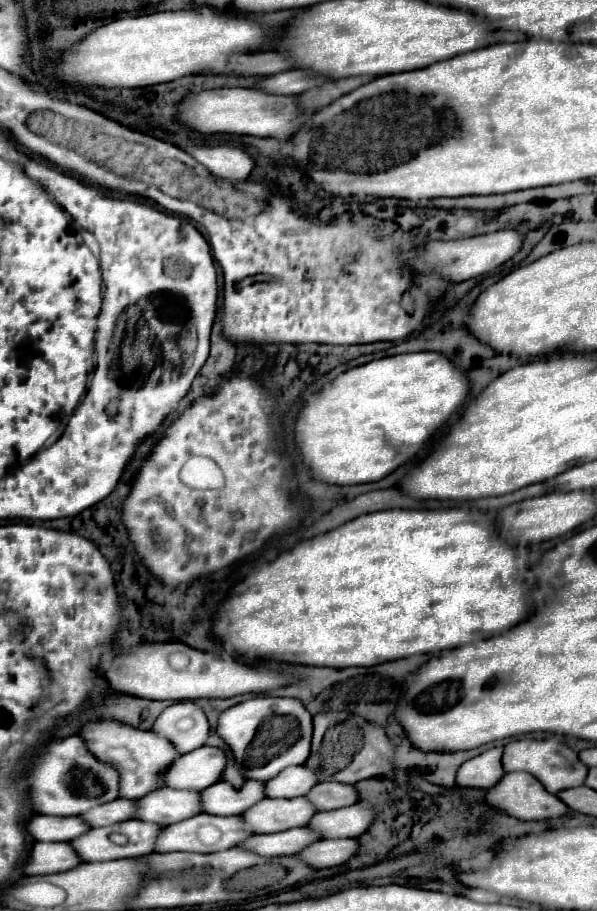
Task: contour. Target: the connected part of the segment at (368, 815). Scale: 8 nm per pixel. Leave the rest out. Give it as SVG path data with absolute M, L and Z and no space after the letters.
M352 804L346 808L318 812L306 824L320 838L358 838L374 820L374 810L366 804Z

